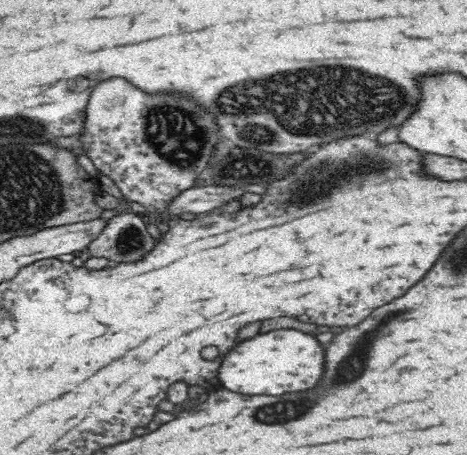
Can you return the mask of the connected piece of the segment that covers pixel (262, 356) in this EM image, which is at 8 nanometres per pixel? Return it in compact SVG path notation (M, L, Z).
M277 330L277 332L257 334L253 338L237 342L223 356L221 368L217 368L217 378L219 378L219 384L223 388L227 388L231 392L237 392L237 394L279 396L279 394L285 394L285 392L297 392L297 390L311 388L319 380L321 372L323 372L323 348L319 346L319 342L313 336L303 334L299 330Z

